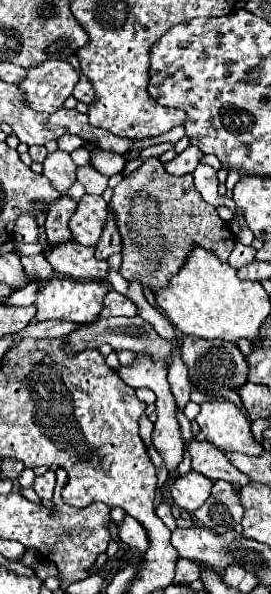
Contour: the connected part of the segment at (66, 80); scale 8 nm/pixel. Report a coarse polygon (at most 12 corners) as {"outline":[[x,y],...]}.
{"outline":[[67,61],[29,67],[17,87],[27,107],[53,113],[77,81]]}

